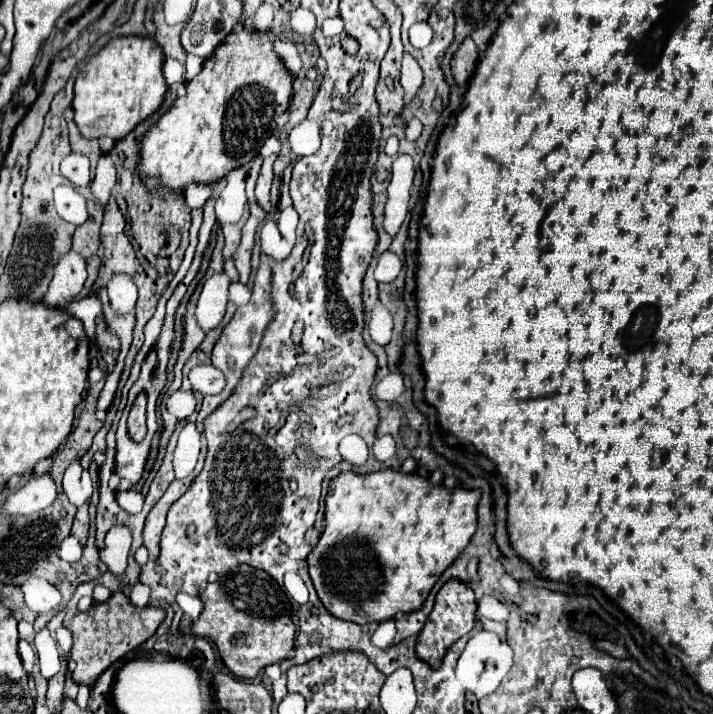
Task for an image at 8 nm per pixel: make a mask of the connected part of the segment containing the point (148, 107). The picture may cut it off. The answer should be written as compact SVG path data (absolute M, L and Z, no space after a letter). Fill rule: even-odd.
M120 36L112 38L98 54L94 54L78 72L74 84L74 122L86 138L102 138L108 136L112 140L122 140L128 132L132 132L142 120L150 118L164 102L164 94L168 90L162 76L162 48L154 38L142 36Z

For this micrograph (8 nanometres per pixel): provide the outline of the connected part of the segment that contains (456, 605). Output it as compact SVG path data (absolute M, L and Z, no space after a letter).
M450 580L446 582L438 596L436 596L436 604L432 614L428 616L428 622L424 624L422 632L418 634L418 642L416 642L416 656L420 660L424 660L426 664L430 664L432 668L438 668L446 650L464 634L468 634L474 628L476 622L476 600L474 600L474 592L472 588L468 588L464 582L460 580Z

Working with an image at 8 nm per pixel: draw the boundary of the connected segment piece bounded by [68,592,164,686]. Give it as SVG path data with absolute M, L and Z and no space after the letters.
M114 592L106 602L92 604L88 610L76 610L76 614L70 618L68 626L72 630L72 660L76 662L76 670L72 672L76 684L88 684L92 686L96 678L118 658L122 658L126 652L138 648L142 642L146 642L160 622L164 620L164 610L154 606L136 608L128 600L124 592Z

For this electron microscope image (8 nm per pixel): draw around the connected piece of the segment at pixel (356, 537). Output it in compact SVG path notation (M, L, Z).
M380 470L380 472L372 472L366 476L354 474L354 472L342 472L338 474L328 488L326 494L326 528L324 534L320 536L316 548L310 552L308 556L308 568L310 568L310 578L314 582L314 588L318 592L318 598L322 600L322 604L340 620L350 620L356 624L368 624L368 622L384 622L384 620L392 620L398 612L402 614L412 614L416 610L422 608L422 604L428 598L428 592L432 590L432 586L438 582L438 578L442 576L442 572L458 558L458 554L464 552L464 548L468 546L472 534L476 532L476 506L478 506L478 498L480 492L478 490L466 490L466 488L444 488L444 486L432 486L430 480L420 478L418 474L402 474L400 470Z

